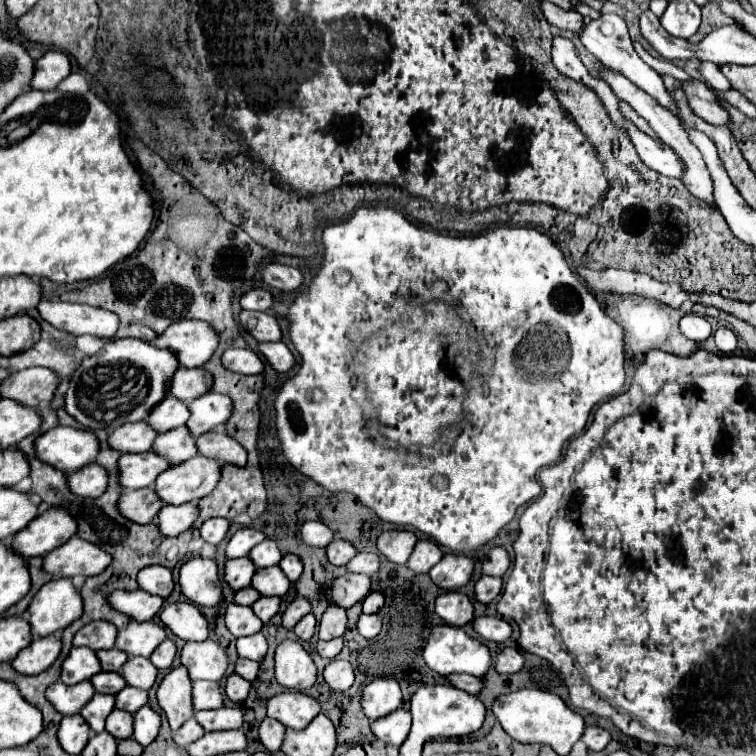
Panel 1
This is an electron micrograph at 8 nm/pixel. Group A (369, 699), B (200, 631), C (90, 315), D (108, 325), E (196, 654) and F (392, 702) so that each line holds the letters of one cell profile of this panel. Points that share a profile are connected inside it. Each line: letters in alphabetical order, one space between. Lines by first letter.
A F
B
C D
E

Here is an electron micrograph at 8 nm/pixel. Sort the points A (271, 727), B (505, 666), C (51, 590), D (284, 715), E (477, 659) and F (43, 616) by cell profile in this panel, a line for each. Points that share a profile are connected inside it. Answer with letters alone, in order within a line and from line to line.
A
B
C F
D
E

